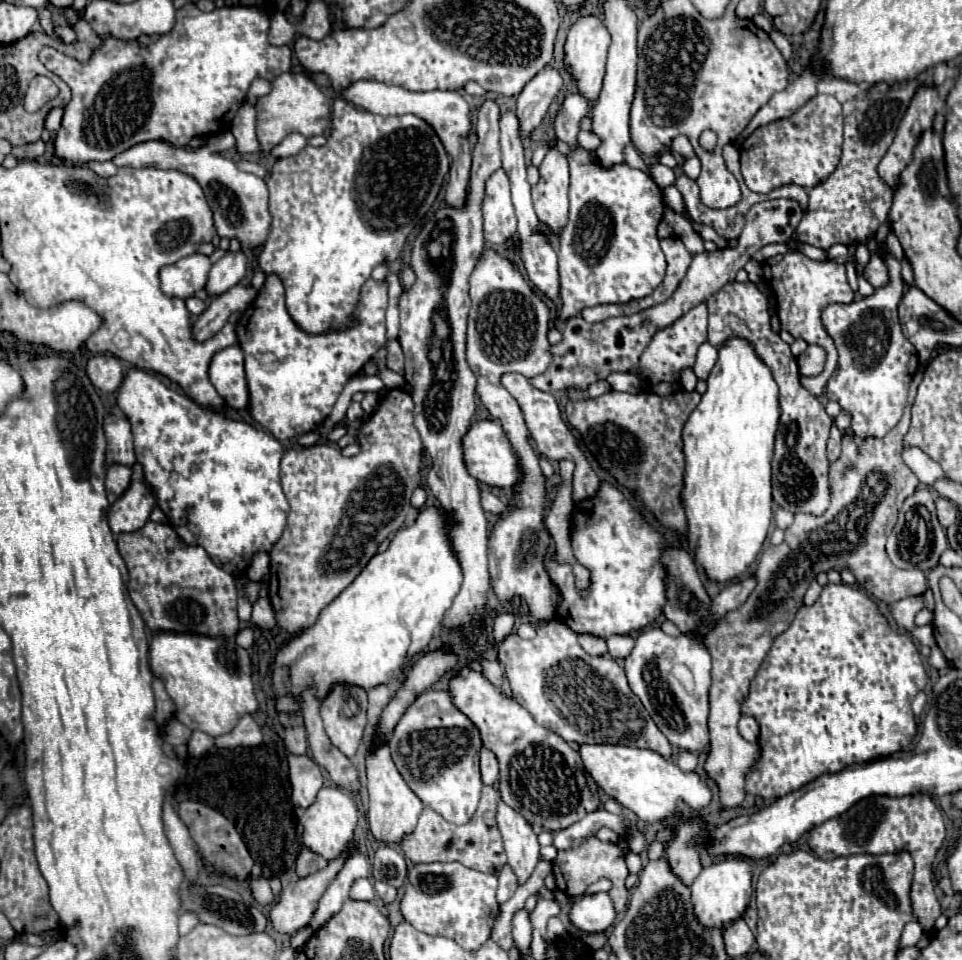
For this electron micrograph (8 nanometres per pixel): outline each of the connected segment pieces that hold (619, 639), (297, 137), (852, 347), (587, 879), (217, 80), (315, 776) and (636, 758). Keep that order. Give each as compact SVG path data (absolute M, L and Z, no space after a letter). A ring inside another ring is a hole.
M612 635L612 637L606 639L606 643L608 643L608 653L610 653L614 659L622 661L622 659L632 651L632 647L634 647L634 637L632 637L632 635Z
M292 133L280 145L276 145L272 149L272 155L274 157L292 157L292 155L298 155L306 145L308 145L308 137L304 137L300 133Z
M878 245L878 247L882 247L886 253L890 283L882 289L876 289L874 295L870 295L870 297L864 297L850 305L828 305L822 311L822 325L824 325L826 333L834 339L834 345L838 349L838 367L828 381L826 397L828 397L828 401L840 403L842 411L846 411L852 417L850 429L860 439L884 437L890 429L894 429L894 425L902 419L902 413L906 407L906 397L908 397L908 385L920 365L914 345L904 337L900 323L898 323L898 305L904 297L904 281L900 277L900 263L886 251L884 245Z
M596 837L586 839L578 849L568 849L568 851L558 851L556 861L552 863L552 871L558 883L558 889L564 891L568 897L580 897L588 885L598 881L600 877L608 877L612 881L610 897L616 905L616 911L620 912L629 900L629 891L624 887L624 879L628 877L628 867L624 861L624 851L616 843L602 843Z
M186 3L176 13L174 29L158 37L146 49L140 49L136 41L104 37L102 47L82 65L52 47L44 47L40 61L72 89L72 99L64 109L62 125L54 139L54 155L72 165L110 161L118 153L144 141L156 139L186 147L196 135L226 131L256 77L274 81L292 67L292 51L286 45L276 47L268 43L268 23L270 15L254 7L222 7L202 13L194 3Z
M288 755L288 767L292 783L292 805L306 809L314 803L314 797L322 789L322 773L308 755Z
M580 745L578 749L586 773L596 785L620 805L632 809L638 819L656 823L676 813L676 803L684 801L690 809L706 807L712 801L712 793L696 773L682 773L674 761L650 749L636 749L626 745Z

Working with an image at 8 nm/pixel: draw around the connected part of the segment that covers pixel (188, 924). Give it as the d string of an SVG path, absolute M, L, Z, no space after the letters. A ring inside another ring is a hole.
M186 911L186 913L182 913L182 917L180 917L180 923L178 923L178 929L180 929L180 935L186 935L186 933L190 933L196 925L198 925L200 921L198 921L198 915L196 913L190 913L190 911Z

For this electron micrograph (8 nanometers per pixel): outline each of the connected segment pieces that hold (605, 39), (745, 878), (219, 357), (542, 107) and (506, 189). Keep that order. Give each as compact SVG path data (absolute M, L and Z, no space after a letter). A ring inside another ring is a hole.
M584 15L580 17L568 31L568 39L564 45L564 55L566 55L566 67L570 75L576 81L576 87L580 93L594 103L598 99L598 93L602 89L602 79L604 79L604 67L606 67L606 53L610 47L610 33L602 19L596 15Z
M728 855L718 863L712 863L702 869L702 873L692 883L692 903L698 921L704 927L724 929L730 921L744 915L750 895L752 895L752 863L744 857Z
M240 345L220 349L210 361L210 383L218 395L234 409L248 407L248 389L244 377L244 355Z
M554 67L542 69L532 81L526 83L516 103L516 115L520 119L520 129L524 135L530 135L534 127L540 125L552 99L558 95L560 89L562 77Z
M504 169L494 171L484 189L482 199L484 239L490 245L504 245L516 237L516 213L510 197L510 179Z

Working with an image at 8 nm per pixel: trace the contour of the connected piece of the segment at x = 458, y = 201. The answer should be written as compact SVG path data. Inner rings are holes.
M356 81L342 93L342 97L346 97L356 107L362 107L376 115L408 115L410 113L410 115L416 115L418 119L426 121L434 129L434 133L438 133L442 145L446 147L448 155L452 157L450 179L446 185L446 205L450 205L450 209L462 209L462 205L466 205L466 193L470 193L470 163L472 163L468 133L472 131L472 123L468 117L470 103L466 101L466 97L460 91L436 89L436 91L414 93L414 91L408 91L402 87L384 85L378 81Z

